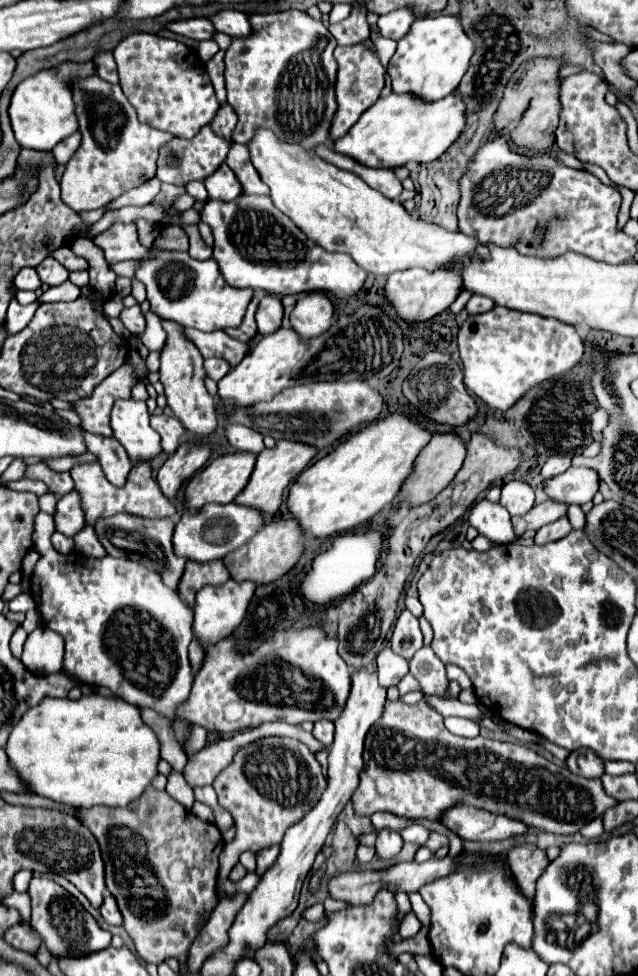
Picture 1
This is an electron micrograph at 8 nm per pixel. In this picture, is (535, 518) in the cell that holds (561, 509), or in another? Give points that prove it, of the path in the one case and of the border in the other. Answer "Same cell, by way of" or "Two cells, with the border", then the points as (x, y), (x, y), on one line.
Same cell, by way of (548, 515)

